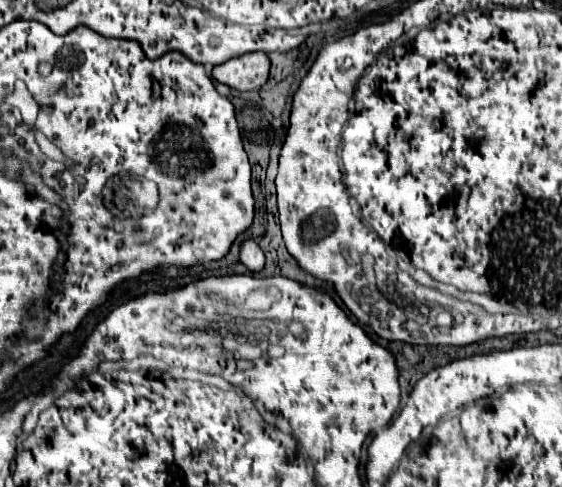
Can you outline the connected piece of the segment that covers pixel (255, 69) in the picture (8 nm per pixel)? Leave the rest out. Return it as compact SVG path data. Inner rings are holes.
M261 51L257 53L245 53L239 57L233 57L217 67L213 67L213 77L219 83L229 85L237 91L257 91L267 83L269 77L269 57Z

